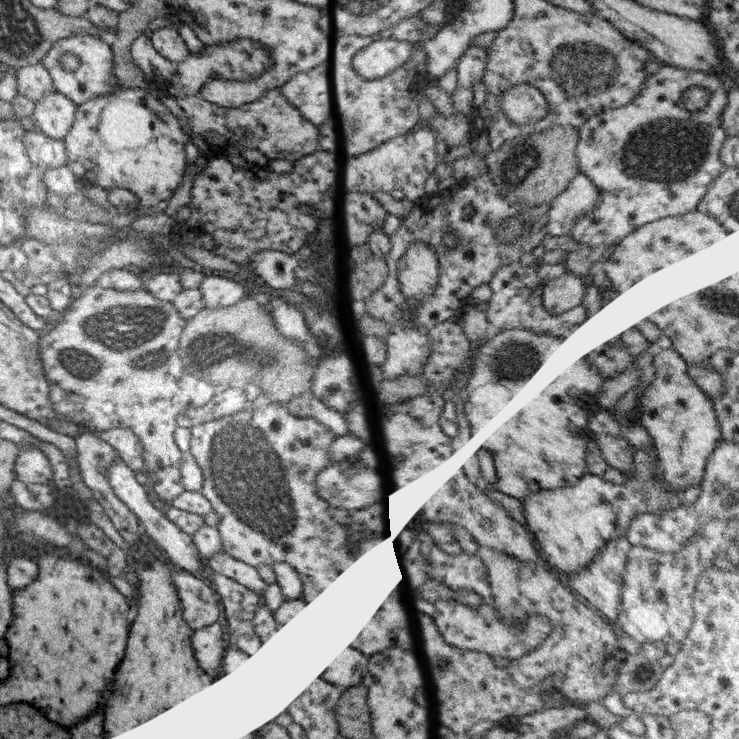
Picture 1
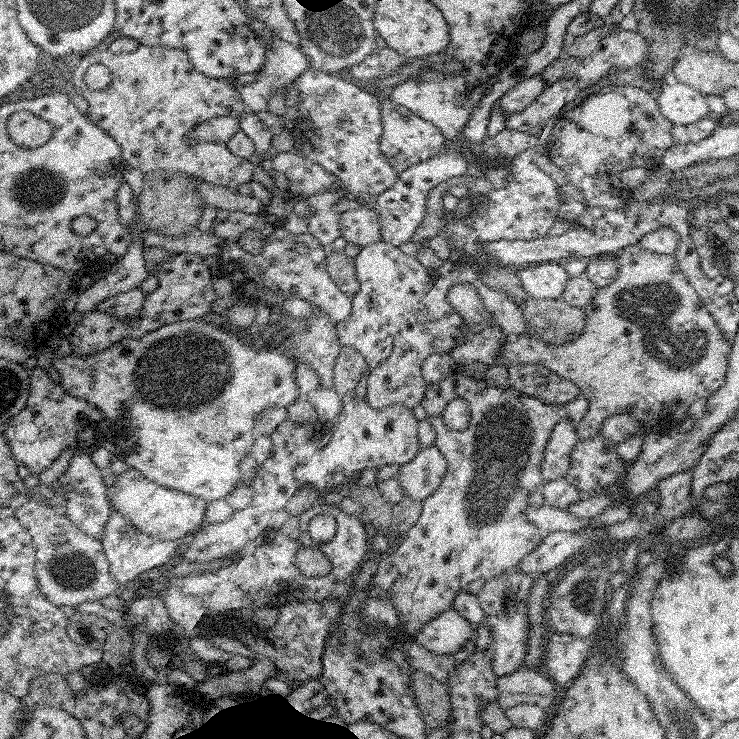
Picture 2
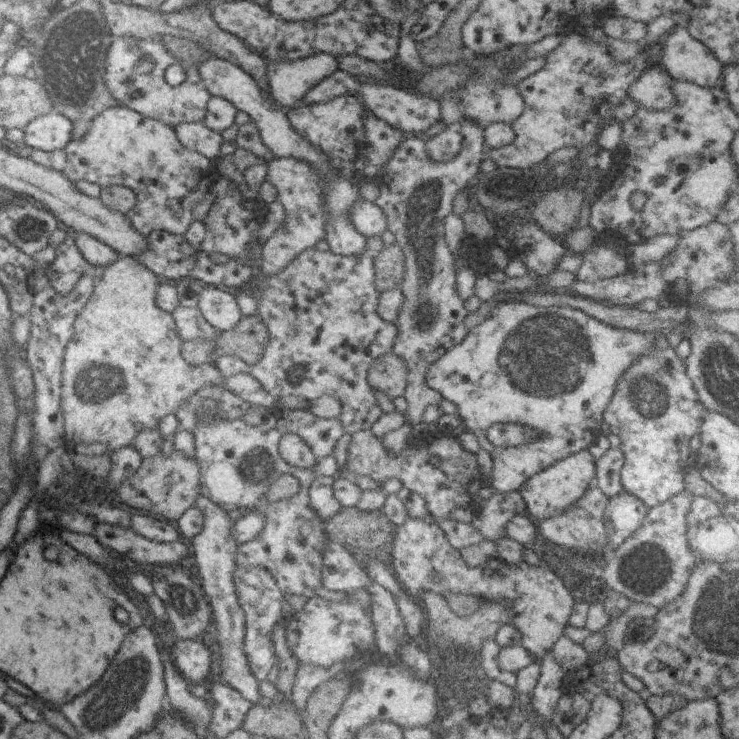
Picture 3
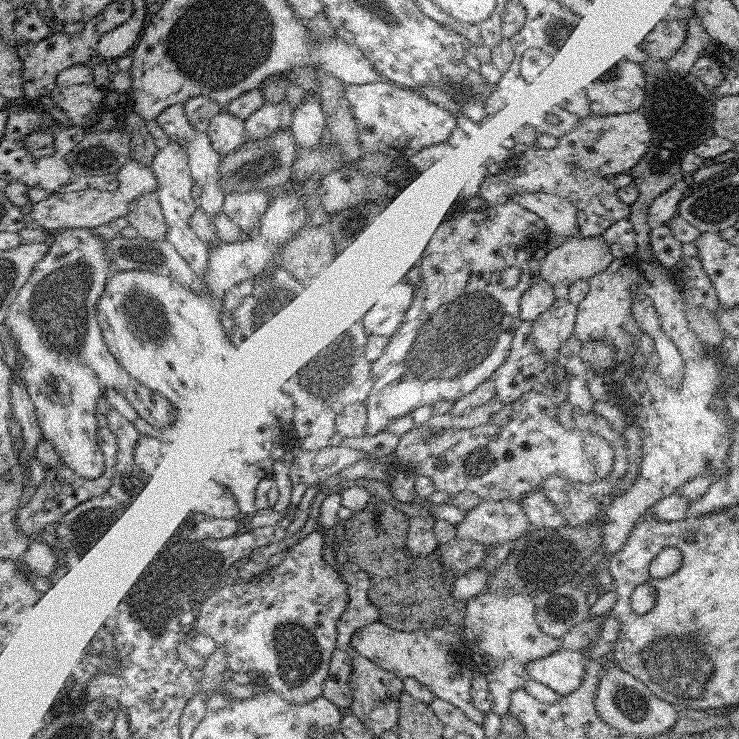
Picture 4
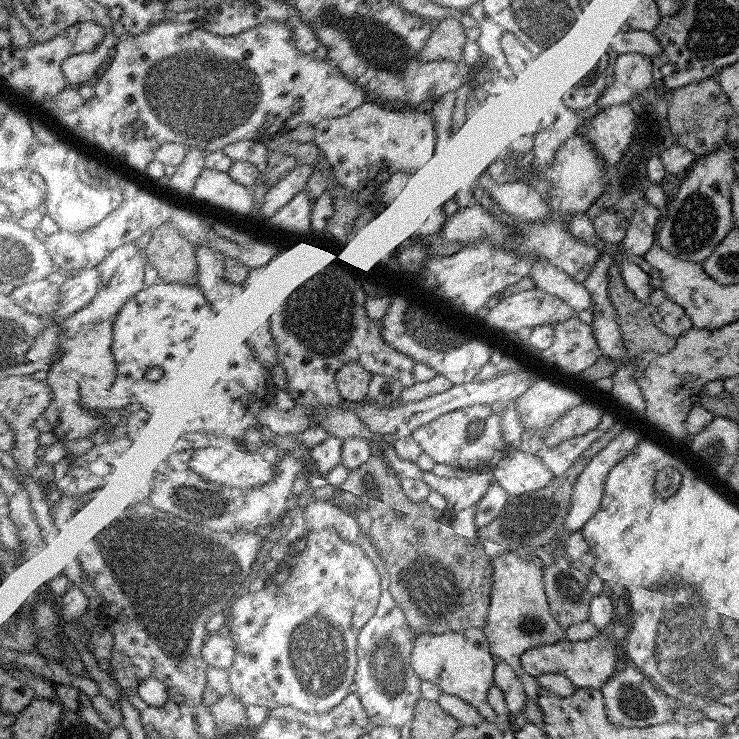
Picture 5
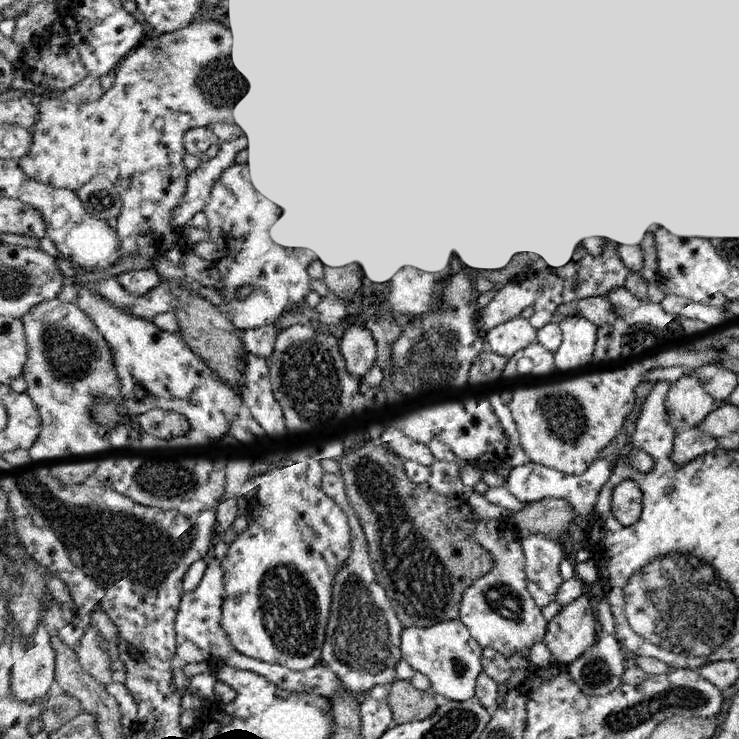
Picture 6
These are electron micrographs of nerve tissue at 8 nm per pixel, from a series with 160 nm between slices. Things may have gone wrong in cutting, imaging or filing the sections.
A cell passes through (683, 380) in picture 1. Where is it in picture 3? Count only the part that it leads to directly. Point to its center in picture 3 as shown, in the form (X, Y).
(651, 410)

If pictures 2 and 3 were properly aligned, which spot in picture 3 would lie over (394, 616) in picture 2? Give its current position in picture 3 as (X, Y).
(360, 627)

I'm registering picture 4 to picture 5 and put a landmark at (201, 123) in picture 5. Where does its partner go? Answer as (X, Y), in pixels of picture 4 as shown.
(220, 68)

